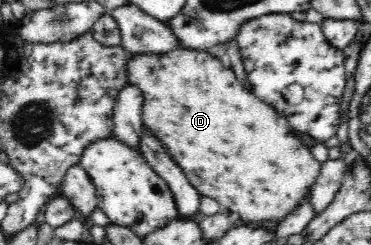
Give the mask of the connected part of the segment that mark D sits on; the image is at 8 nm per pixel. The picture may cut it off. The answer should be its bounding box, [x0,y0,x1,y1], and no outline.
[125,48,320,221]

